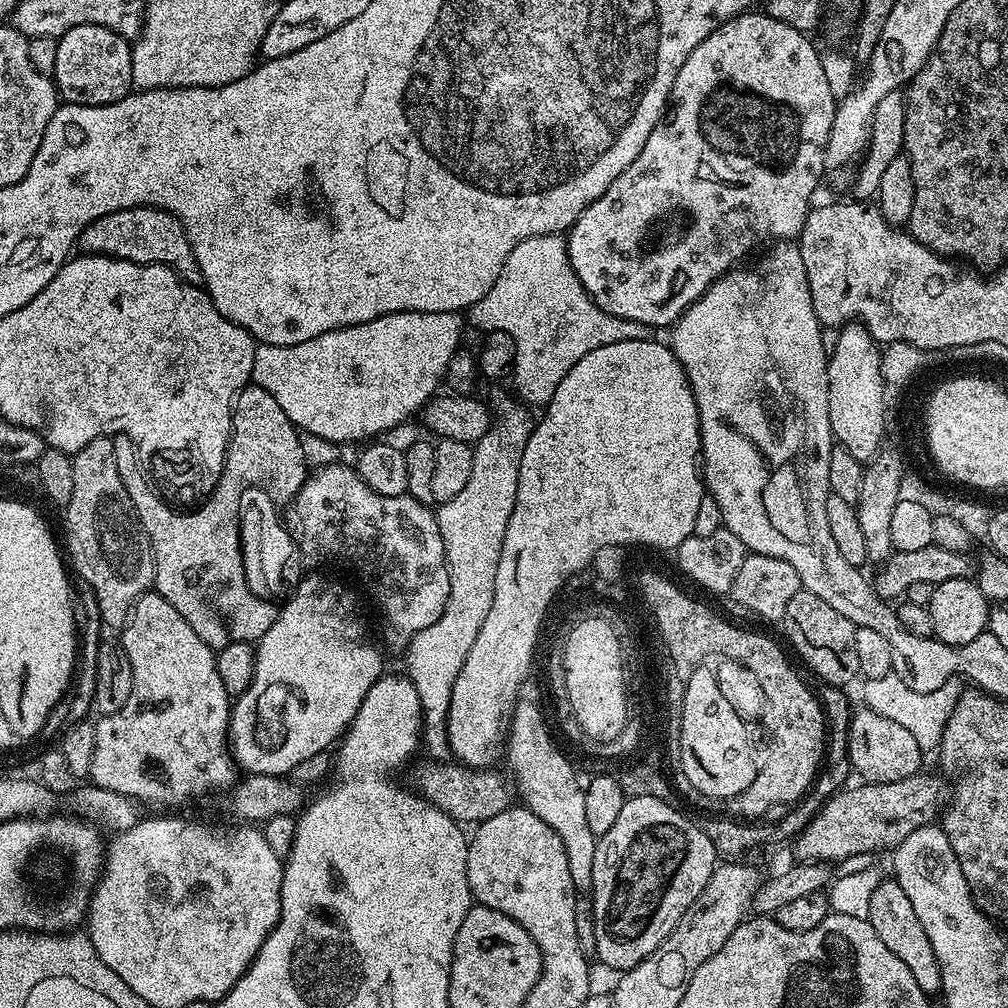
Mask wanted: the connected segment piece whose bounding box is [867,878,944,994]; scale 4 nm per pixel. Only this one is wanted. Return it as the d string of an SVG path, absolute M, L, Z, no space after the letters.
M894 878L881 879L880 885L870 897L870 910L867 920L874 926L878 938L897 956L906 962L910 974L914 974L914 982L922 986L929 994L939 993L943 989L942 970L938 966L938 958L934 956L934 946L930 946L930 938L926 938L926 930L922 930L922 922L918 922L918 914L914 914L914 906L910 906L910 898L906 898L906 890Z

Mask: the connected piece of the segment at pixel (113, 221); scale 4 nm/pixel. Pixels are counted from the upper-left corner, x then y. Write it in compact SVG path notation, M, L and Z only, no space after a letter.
M119 208L114 214L106 214L87 224L78 244L85 253L94 256L113 256L115 260L129 260L135 264L164 264L173 268L187 284L201 283L198 258L194 258L184 227L178 218L161 208Z

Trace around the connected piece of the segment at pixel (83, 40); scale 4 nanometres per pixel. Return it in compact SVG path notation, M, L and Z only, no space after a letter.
M76 26L56 43L53 81L65 103L108 105L128 95L132 88L133 60L131 43L108 27Z

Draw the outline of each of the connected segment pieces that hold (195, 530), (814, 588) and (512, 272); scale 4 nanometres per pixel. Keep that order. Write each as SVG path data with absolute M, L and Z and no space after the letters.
M249 383L234 397L232 439L228 441L224 469L215 490L195 510L177 510L157 489L155 492L148 485L149 477L142 471L132 439L123 434L112 437L118 474L122 474L122 486L126 486L126 494L130 494L136 517L148 533L148 541L152 544L152 557L156 563L154 591L166 598L166 602L170 602L170 606L174 606L174 610L178 610L178 614L186 618L190 630L194 630L194 634L198 634L198 638L202 638L202 642L206 642L206 646L213 650L225 648L231 640L259 642L276 621L277 605L255 596L248 585L248 577L244 574L244 555L240 553L240 496L296 497L310 472L310 468L304 465L304 444L300 439L301 433L290 422L290 418L286 418L282 406L278 406L278 402L270 398L266 390Z
M776 242L767 249L768 253L757 262L753 268L737 266L725 276L720 276L710 285L707 290L679 316L676 323L671 325L672 340L670 347L672 353L678 358L682 370L686 374L688 384L694 394L694 402L698 406L698 418L700 419L700 450L702 453L702 479L707 495L718 502L718 510L722 510L724 527L728 528L738 538L742 538L745 549L749 553L758 556L773 556L782 558L798 570L798 578L803 591L815 594L822 598L832 609L838 610L842 618L846 618L857 628L869 628L877 634L882 634L890 645L890 662L892 663L891 675L902 678L906 686L914 694L930 694L940 692L943 684L953 675L954 677L964 668L964 652L961 648L952 648L942 641L910 634L896 617L896 608L887 600L877 594L873 581L863 576L861 569L855 564L846 562L842 558L838 546L834 543L834 537L830 535L830 522L826 522L826 502L829 498L828 479L830 478L830 454L834 447L834 437L830 426L830 402L828 401L828 358L822 346L822 325L820 319L814 314L814 302L810 302L810 282L806 282L806 265L802 262L799 243Z
M560 234L535 236L526 238L526 242L518 242L518 246L510 250L510 258L506 258L506 266L502 266L498 282L494 282L487 294L467 309L466 320L471 327L473 324L481 328L481 333L505 332L514 338L516 361L512 364L510 381L516 387L515 395L528 406L547 406L554 390L558 390L558 382L570 374L570 366L574 366L578 358L586 358L590 350L598 350L598 346L610 346L614 342L646 340L650 336L650 330L644 324L618 318L594 303L570 266L568 245Z

